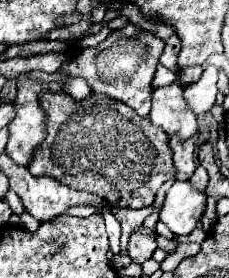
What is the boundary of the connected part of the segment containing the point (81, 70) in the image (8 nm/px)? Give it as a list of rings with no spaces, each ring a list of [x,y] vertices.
[[[128,23],[122,29],[111,31],[106,40],[97,48],[71,50],[69,54],[71,58],[61,66],[61,72],[89,78],[89,86],[93,92],[107,94],[109,98],[131,106],[139,116],[147,116],[151,110],[151,94],[153,94],[151,80],[159,64],[163,46],[165,46],[163,40]]]

